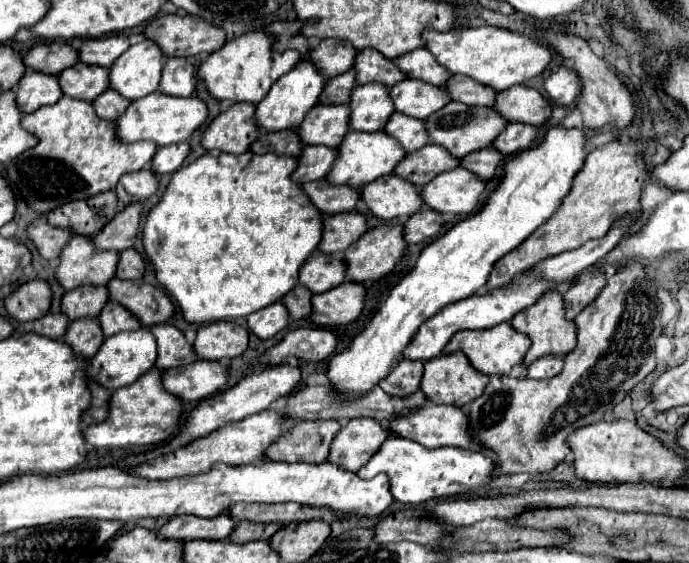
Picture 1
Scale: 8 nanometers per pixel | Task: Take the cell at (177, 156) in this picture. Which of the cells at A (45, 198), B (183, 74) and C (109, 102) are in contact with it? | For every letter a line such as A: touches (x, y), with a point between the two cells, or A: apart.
A: touches (152, 157)
B: apart
C: apart

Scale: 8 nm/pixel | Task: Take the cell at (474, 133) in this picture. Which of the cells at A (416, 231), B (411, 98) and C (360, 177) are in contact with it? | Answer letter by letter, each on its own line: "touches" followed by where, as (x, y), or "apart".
A: apart
B: touches (437, 109)
C: apart

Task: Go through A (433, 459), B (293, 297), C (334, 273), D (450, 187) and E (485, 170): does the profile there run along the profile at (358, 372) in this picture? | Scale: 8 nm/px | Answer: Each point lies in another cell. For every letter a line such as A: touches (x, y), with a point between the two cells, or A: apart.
A: apart
B: apart
C: apart
D: touches (475, 210)
E: touches (500, 166)

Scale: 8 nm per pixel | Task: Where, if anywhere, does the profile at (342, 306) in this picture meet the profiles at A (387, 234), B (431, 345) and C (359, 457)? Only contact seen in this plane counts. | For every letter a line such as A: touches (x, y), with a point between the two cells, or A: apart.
A: touches (356, 282)
B: apart
C: apart

